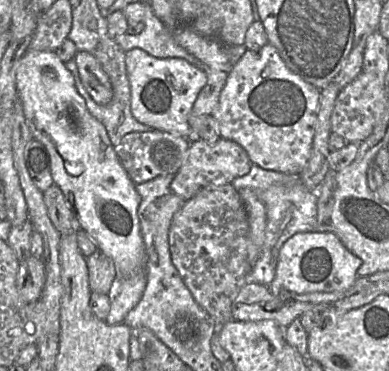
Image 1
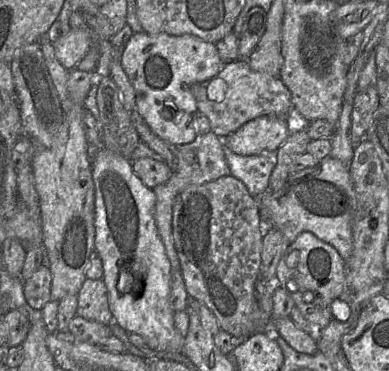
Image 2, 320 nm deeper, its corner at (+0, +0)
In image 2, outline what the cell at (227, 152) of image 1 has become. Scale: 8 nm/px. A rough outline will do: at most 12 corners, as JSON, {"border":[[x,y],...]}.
{"border":[[257,117],[222,139],[242,156],[275,153],[287,117]]}

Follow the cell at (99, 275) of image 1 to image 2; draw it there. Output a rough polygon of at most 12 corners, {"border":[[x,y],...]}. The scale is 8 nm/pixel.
{"border":[[102,278],[85,279],[76,315],[102,324],[113,321]]}

